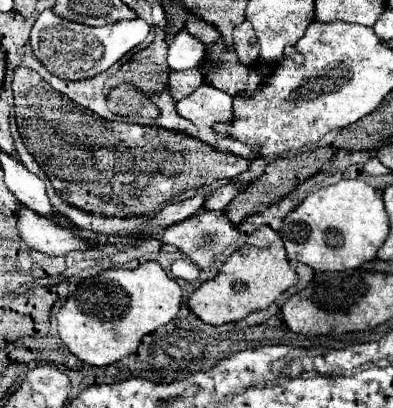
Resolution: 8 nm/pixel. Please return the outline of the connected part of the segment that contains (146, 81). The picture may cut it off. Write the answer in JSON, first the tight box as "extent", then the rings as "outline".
{"extent":[104,31,170,97],"outline":[[[160,31],[154,41],[134,53],[104,85],[104,93],[110,93],[112,87],[120,83],[128,83],[138,87],[146,97],[156,97],[164,89],[168,89],[168,75],[170,67],[166,63],[166,53],[168,53],[168,43],[164,31]]]}

